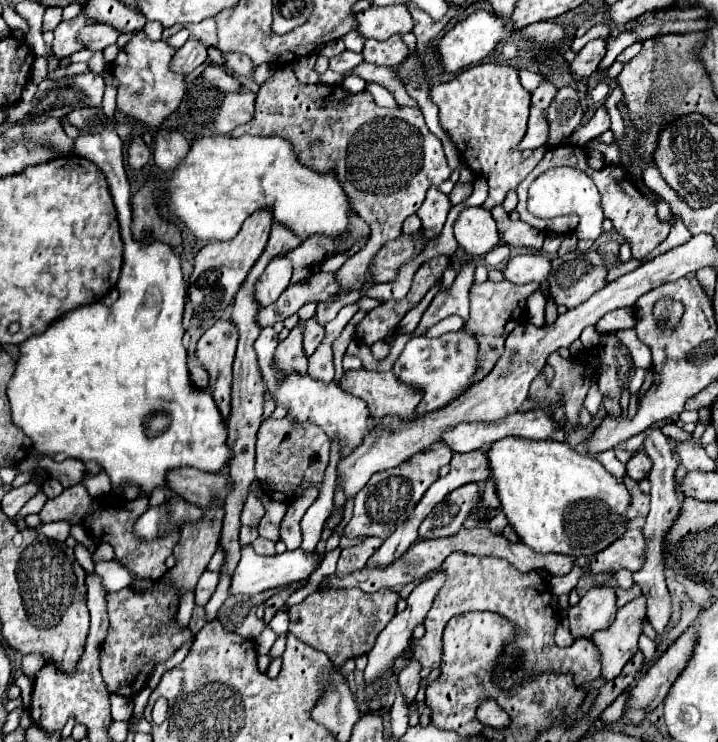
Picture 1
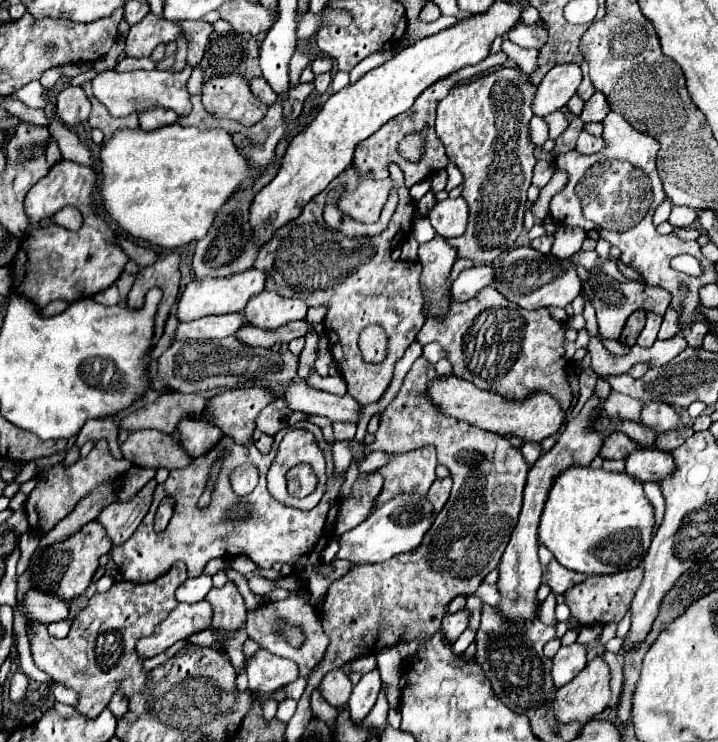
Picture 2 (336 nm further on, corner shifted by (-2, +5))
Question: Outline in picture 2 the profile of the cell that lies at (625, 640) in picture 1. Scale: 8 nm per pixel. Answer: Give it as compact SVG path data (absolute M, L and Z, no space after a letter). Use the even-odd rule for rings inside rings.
M596 655L570 685L556 691L554 713L560 723L590 723L606 707L610 699L610 667Z

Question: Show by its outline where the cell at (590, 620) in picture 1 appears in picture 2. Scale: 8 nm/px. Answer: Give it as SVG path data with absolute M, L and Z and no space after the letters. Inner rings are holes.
M572 643L568 647L560 647L552 657L552 683L556 689L570 683L582 669L586 667L586 647L580 643Z

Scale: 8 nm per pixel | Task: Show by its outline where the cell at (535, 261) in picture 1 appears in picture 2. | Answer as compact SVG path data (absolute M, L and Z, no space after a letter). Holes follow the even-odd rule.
M478 265L478 267L464 269L460 277L452 283L454 301L472 299L478 291L492 285L492 279L494 279L494 269L490 265Z

